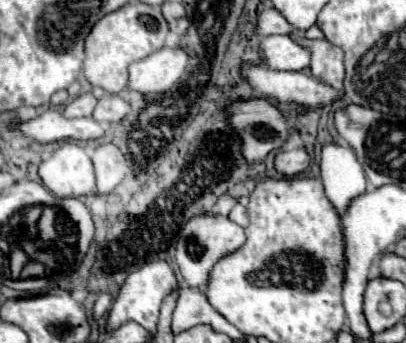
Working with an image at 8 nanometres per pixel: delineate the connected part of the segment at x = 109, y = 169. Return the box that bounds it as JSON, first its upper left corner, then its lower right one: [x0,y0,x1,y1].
[92,143,130,193]

